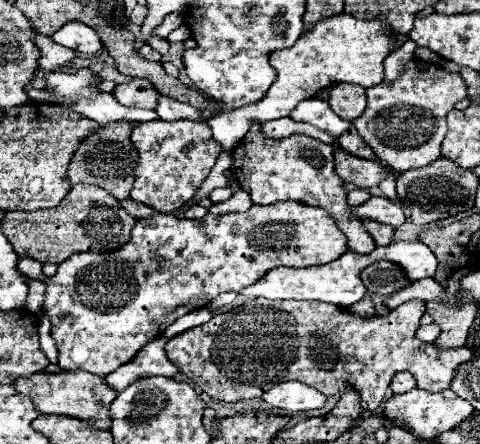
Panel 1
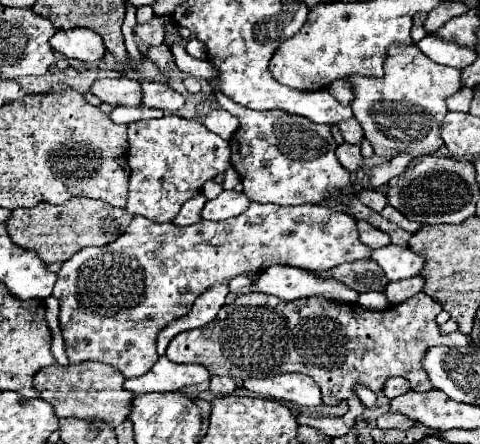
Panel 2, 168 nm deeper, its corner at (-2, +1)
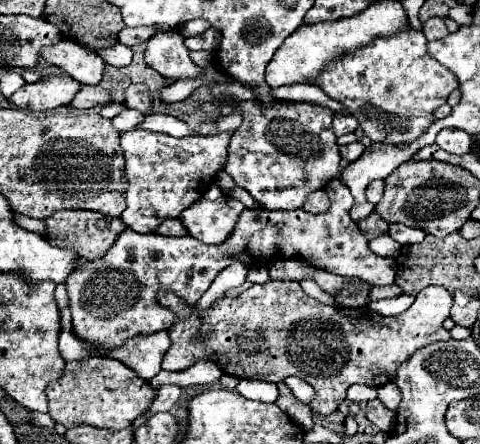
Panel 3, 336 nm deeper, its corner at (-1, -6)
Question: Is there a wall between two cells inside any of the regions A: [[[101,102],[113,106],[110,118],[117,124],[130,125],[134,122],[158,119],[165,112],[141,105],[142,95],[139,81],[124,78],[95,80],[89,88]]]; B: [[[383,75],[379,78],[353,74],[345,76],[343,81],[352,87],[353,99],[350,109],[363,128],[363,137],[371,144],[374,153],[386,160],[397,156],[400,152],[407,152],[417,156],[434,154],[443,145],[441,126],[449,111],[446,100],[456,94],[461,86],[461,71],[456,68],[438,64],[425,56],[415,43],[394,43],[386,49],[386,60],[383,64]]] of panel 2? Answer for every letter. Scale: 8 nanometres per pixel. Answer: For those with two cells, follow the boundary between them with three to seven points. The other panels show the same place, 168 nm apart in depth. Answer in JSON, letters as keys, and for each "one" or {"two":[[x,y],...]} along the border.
{"A":{"two":[[140,105],[126,106],[113,107]]},"B":"one"}

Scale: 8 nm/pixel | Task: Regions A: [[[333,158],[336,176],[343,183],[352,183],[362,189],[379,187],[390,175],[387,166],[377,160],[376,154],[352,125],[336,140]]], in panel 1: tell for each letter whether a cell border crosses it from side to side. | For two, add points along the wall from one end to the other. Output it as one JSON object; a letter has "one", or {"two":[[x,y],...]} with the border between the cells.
{"A":{"two":[[336,147],[359,158],[376,160]]}}

